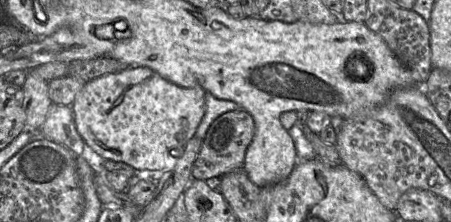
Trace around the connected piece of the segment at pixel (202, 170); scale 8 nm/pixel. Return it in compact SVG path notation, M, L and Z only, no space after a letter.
M244 109L229 111L219 116L210 125L202 141L192 167L192 179L211 183L229 172L243 170L246 150L253 139L254 131L253 117Z

